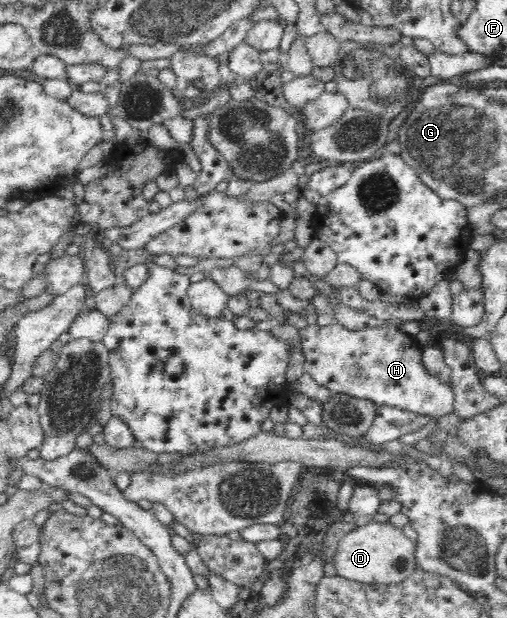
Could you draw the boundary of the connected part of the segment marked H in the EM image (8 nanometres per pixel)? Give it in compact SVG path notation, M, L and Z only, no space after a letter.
M340 323L324 326L318 326L318 324L308 324L306 327L299 329L299 336L301 347L300 355L303 356L305 360L305 371L309 373L318 384L330 389L330 391L332 391L333 393L343 393L360 399L369 399L372 400L376 405L407 409L418 414L431 416L434 419L439 418L442 415L446 415L454 410L455 393L453 387L451 386L451 382L442 382L442 380L440 380L440 378L438 378L436 374L432 374L430 373L430 371L428 371L428 368L424 366L424 362L422 362L421 358L422 346L418 343L414 336L402 333L400 329L396 329L396 326L382 323L378 324L377 326L363 327L362 329L350 329L346 328L346 326Z

